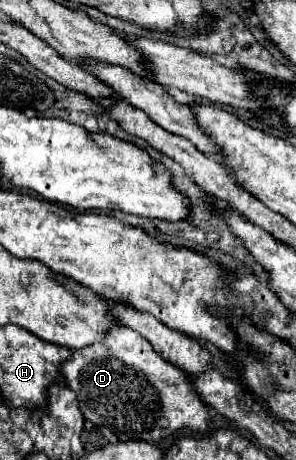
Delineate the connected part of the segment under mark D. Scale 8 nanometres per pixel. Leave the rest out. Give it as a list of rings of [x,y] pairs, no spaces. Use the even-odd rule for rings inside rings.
[[[113,327],[111,333],[95,345],[83,347],[79,351],[73,351],[73,357],[61,365],[61,371],[69,383],[69,387],[75,391],[79,407],[85,415],[85,419],[109,427],[117,433],[119,441],[147,441],[147,443],[159,443],[163,437],[173,435],[181,429],[191,429],[195,433],[209,431],[211,415],[207,403],[199,397],[189,377],[175,365],[163,361],[143,339],[137,331],[127,327]]]

